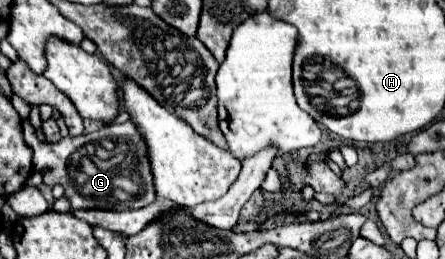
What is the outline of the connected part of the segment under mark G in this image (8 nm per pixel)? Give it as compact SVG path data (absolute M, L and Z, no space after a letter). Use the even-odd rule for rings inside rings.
M23 122L23 140L33 150L33 170L43 176L43 184L55 186L61 184L65 188L65 198L69 200L71 208L97 208L97 210L133 210L143 208L155 200L155 186L153 186L153 174L151 164L147 160L147 144L143 144L143 138L139 130L135 130L135 124L111 124L103 126L97 132L81 134L77 138L63 138L57 144L45 144L35 136L35 130L31 122Z

